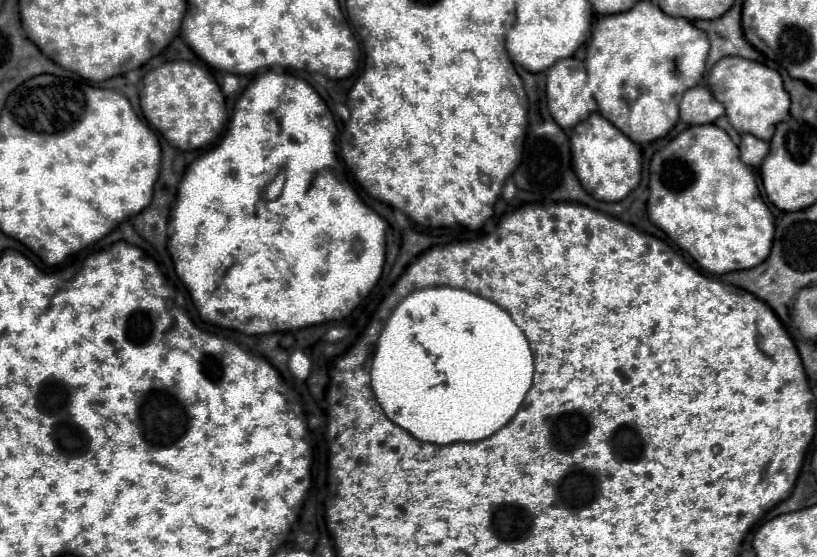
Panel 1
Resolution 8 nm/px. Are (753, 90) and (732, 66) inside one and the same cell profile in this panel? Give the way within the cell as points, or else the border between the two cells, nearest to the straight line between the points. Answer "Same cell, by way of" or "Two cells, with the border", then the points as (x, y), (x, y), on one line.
Same cell, by way of (745, 77)

